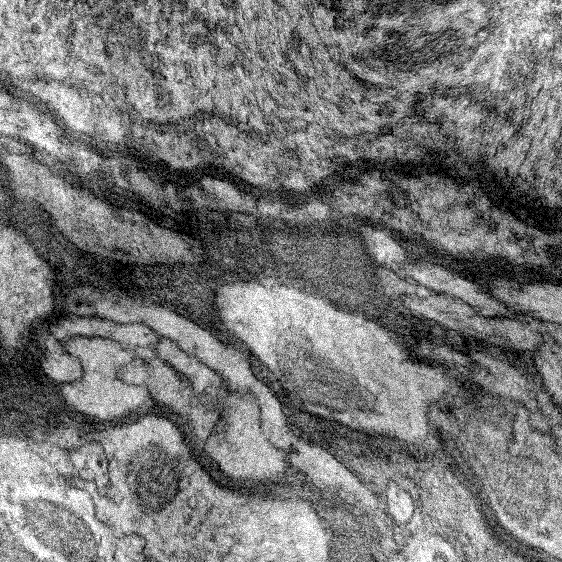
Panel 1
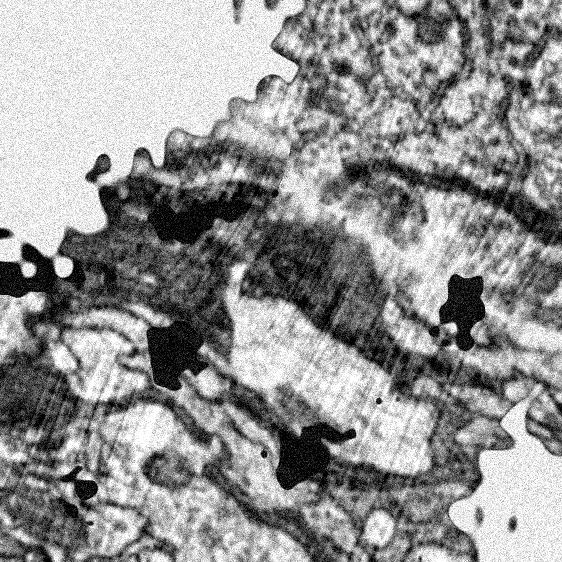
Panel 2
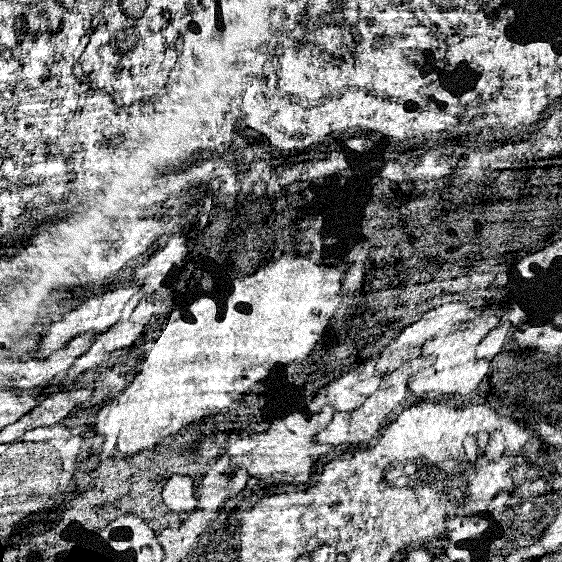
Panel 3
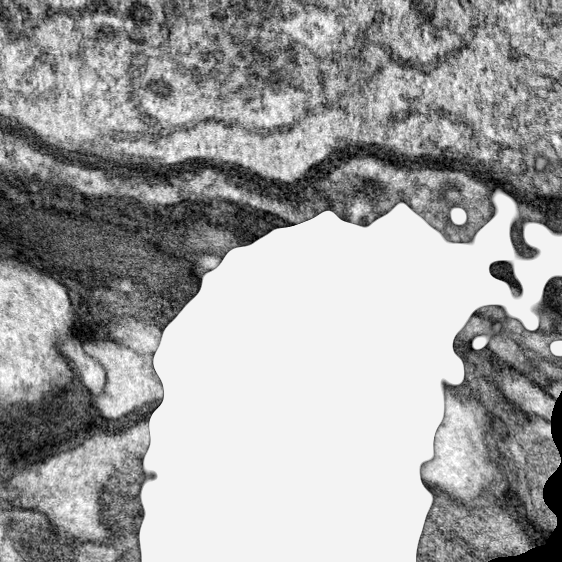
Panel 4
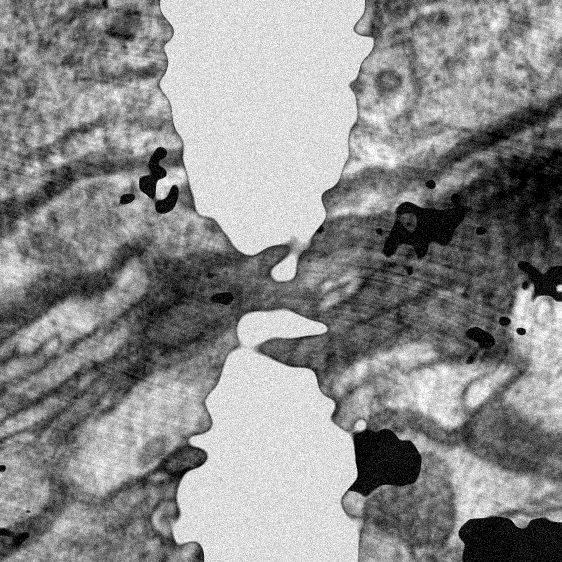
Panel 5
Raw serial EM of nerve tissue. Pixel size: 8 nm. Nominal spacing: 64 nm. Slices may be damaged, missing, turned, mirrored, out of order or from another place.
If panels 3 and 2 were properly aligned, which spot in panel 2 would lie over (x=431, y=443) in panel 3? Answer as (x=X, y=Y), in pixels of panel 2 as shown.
(x=137, y=443)

